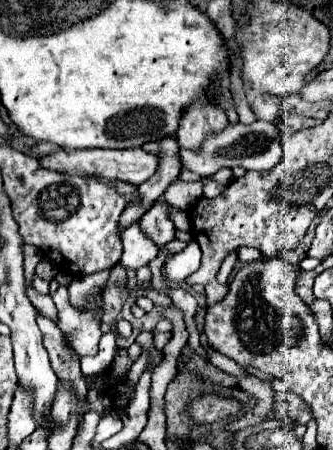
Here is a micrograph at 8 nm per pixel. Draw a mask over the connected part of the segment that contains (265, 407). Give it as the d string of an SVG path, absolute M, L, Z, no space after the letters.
M245 374L245 376L237 376L237 382L239 386L253 394L257 398L257 404L253 410L247 410L237 422L233 422L231 426L227 426L229 430L243 430L247 426L257 426L257 424L263 424L269 414L273 412L273 404L275 404L275 390L271 388L269 382L253 376L253 374Z

